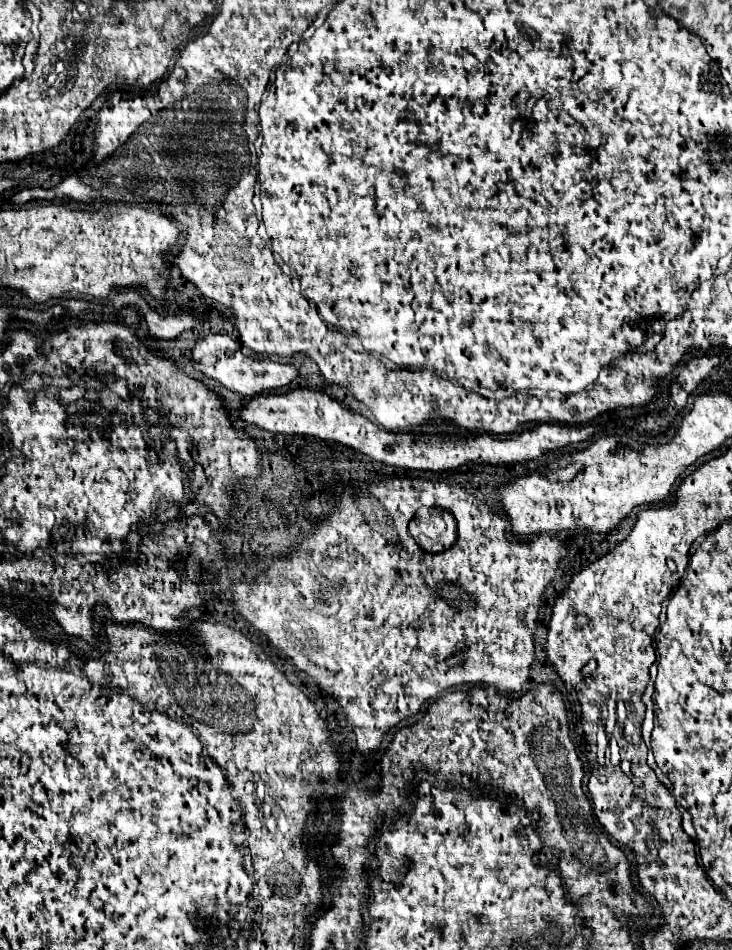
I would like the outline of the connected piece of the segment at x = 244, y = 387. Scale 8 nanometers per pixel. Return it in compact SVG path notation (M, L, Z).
M226 333L224 335L206 335L202 341L198 341L192 349L192 359L202 365L202 375L216 379L220 385L224 385L226 389L230 389L234 393L240 393L242 397L252 397L266 389L284 387L290 381L294 381L298 375L298 369L294 365L258 361L258 359L242 355L240 343L232 341Z

